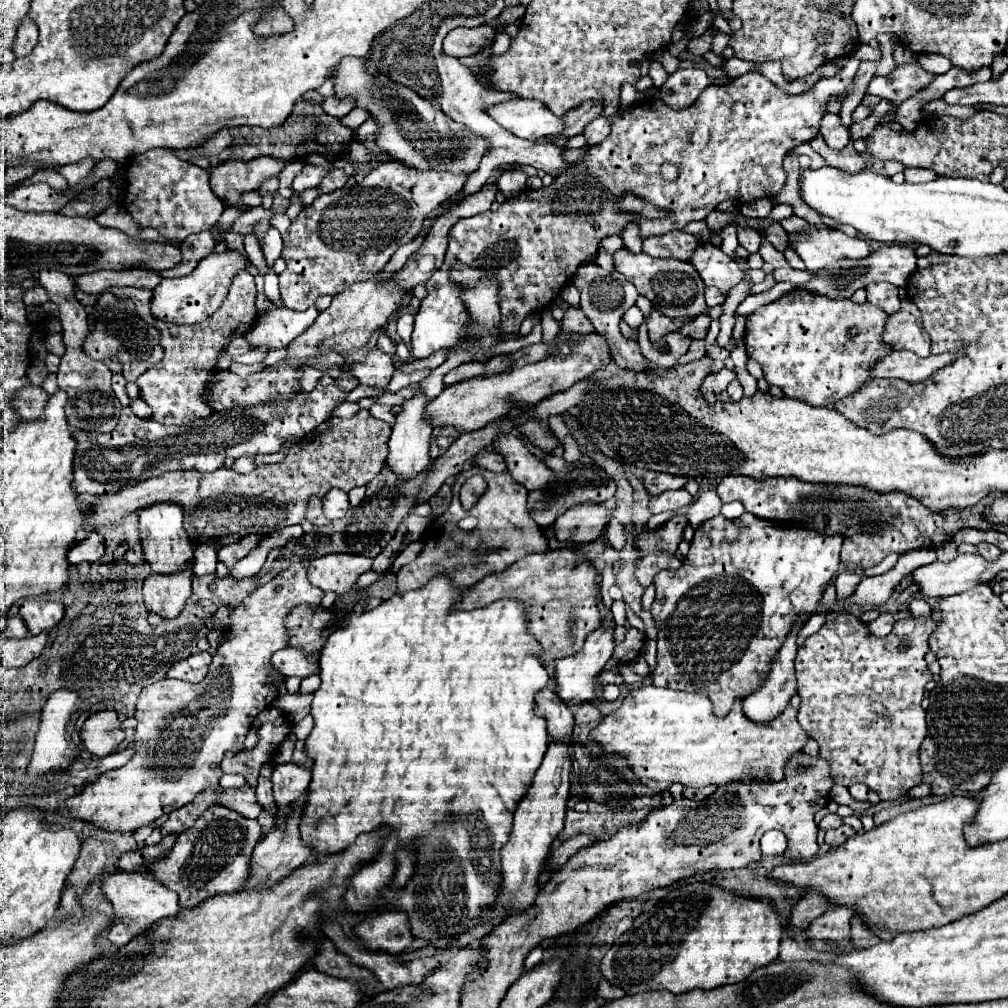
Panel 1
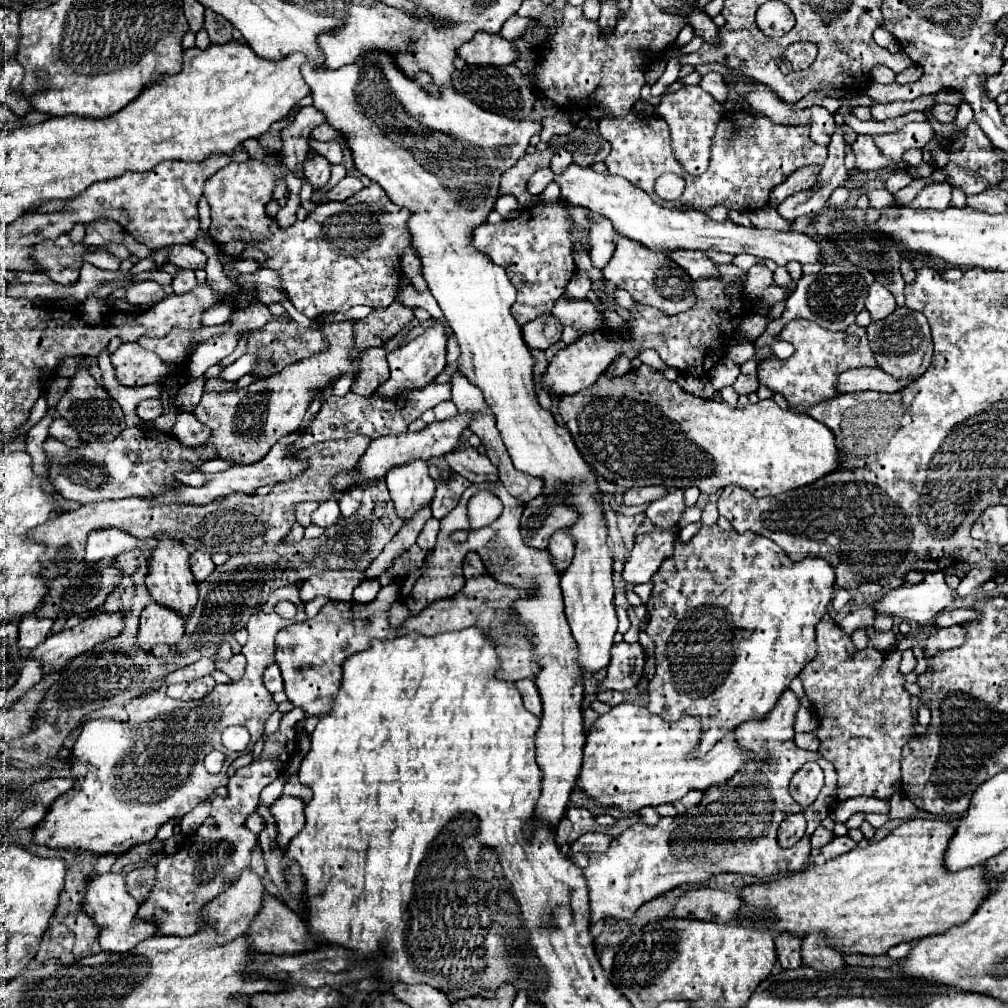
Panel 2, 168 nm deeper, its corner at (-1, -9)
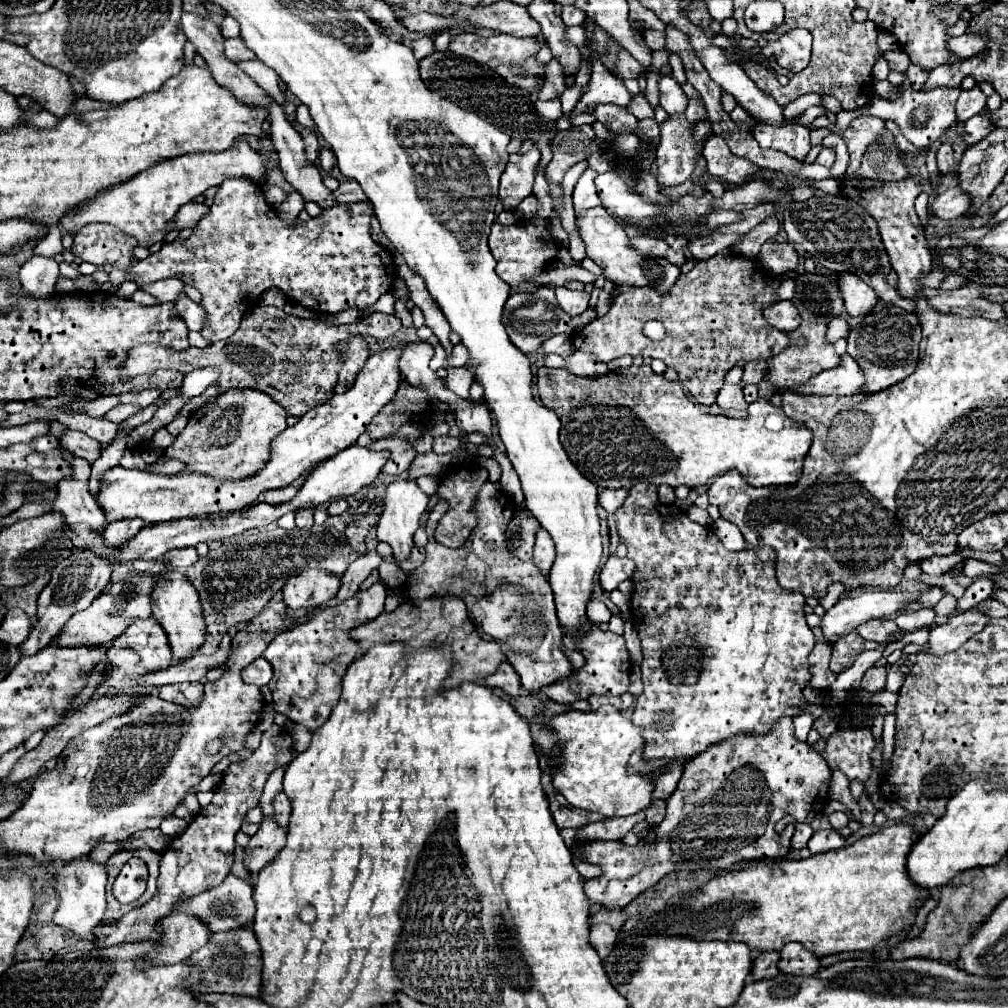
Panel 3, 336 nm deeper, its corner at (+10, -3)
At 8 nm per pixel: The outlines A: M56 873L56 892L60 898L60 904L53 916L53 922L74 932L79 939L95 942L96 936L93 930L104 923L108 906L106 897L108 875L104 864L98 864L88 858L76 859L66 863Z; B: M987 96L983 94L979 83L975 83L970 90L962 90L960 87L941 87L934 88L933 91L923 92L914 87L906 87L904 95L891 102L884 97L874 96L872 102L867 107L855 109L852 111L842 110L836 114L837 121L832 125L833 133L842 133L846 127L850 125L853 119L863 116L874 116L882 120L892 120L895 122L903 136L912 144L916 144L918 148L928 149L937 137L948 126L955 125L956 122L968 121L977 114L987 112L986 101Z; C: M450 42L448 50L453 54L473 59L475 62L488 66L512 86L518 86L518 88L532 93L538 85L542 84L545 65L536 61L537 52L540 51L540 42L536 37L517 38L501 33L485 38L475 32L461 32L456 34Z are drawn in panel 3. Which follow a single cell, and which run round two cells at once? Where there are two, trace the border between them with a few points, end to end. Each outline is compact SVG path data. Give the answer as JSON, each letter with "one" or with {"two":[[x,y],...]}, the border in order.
{"A":"one","B":{"two":[[960,89],[954,106],[956,121]]},"C":"one"}

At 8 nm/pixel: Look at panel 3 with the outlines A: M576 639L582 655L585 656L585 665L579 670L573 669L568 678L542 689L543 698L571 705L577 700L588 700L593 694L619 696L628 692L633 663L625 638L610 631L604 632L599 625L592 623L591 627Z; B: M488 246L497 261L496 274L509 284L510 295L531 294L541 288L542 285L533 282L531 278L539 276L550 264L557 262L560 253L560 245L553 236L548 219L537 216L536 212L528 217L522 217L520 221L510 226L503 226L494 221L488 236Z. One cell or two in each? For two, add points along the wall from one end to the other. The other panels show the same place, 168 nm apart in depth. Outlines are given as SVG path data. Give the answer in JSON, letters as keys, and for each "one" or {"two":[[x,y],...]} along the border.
{"A":"one","B":"one"}

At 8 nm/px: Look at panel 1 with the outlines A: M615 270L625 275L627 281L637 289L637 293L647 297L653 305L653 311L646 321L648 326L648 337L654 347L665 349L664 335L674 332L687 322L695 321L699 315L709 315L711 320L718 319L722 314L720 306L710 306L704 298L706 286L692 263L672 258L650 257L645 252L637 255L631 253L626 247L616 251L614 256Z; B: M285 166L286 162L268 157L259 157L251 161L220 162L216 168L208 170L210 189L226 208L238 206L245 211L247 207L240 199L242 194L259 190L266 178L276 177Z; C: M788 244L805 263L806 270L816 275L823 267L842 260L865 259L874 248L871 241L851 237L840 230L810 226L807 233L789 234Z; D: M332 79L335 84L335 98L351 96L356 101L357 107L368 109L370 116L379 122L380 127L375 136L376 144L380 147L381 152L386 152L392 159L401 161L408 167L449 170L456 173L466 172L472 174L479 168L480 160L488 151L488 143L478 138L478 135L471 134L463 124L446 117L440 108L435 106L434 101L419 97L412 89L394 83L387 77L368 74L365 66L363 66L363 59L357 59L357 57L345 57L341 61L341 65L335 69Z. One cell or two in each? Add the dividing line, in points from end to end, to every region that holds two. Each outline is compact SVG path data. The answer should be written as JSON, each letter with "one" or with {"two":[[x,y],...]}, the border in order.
{"A":{"two":[[653,310],[658,310],[669,318],[684,323]]},"B":"one","C":"one","D":"one"}

